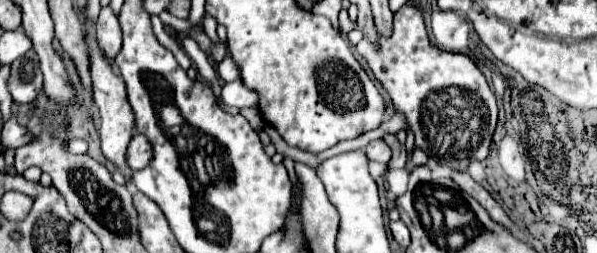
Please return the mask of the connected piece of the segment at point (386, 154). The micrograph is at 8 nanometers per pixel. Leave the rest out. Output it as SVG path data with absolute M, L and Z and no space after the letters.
M376 139L376 141L370 141L368 149L366 149L366 155L370 161L380 161L380 163L388 163L390 157L392 157L392 151L388 147L388 143L384 139Z

